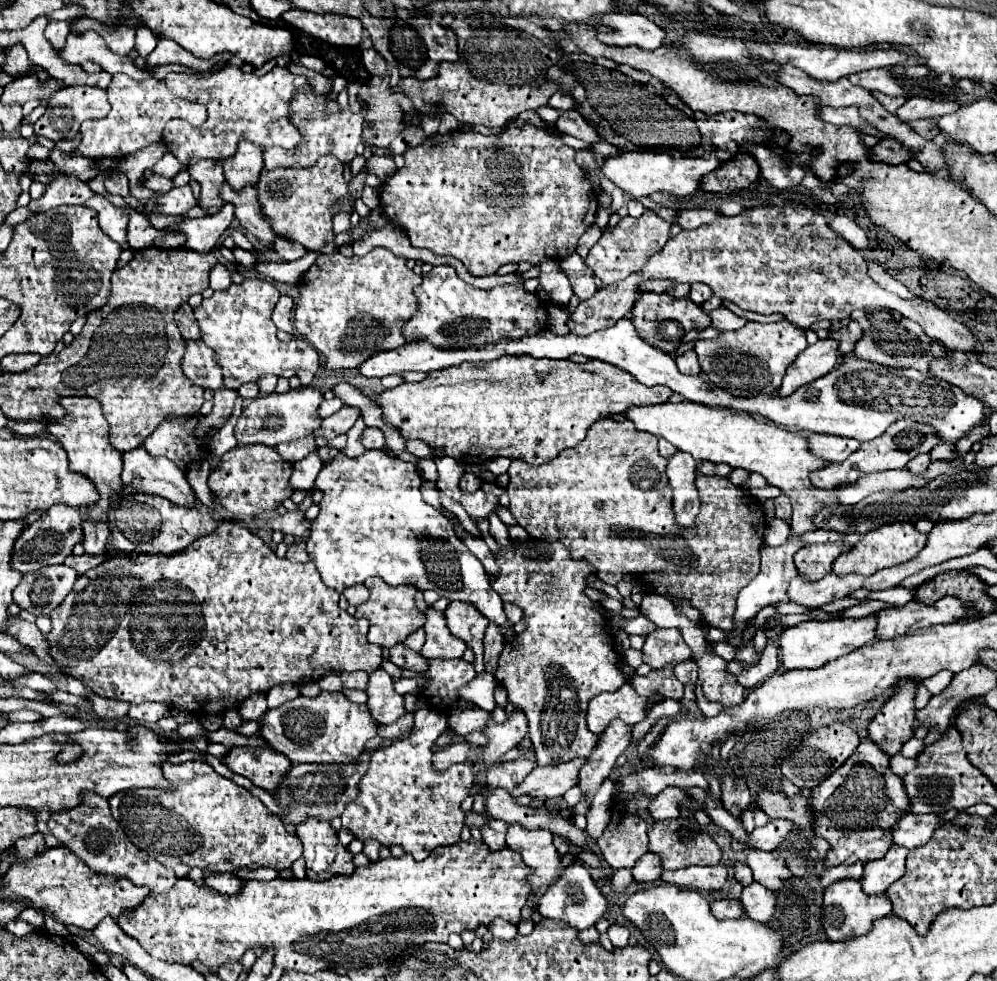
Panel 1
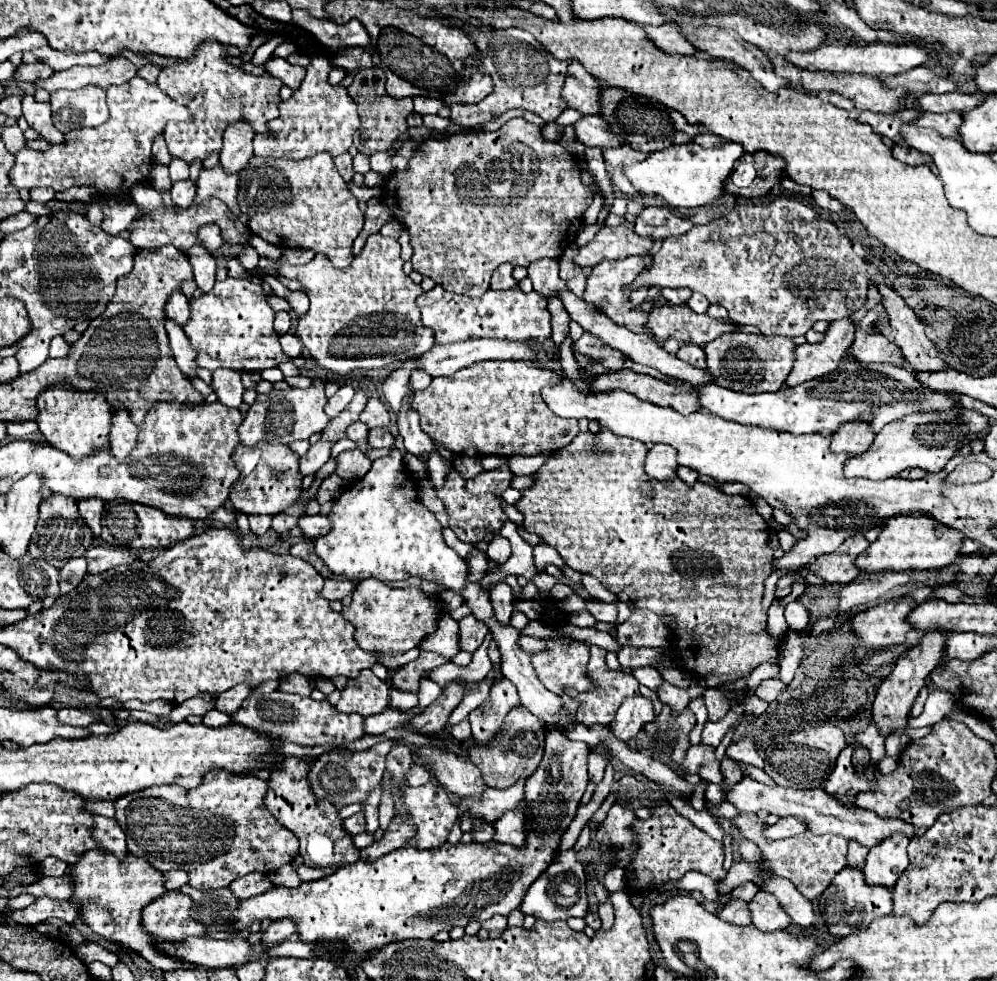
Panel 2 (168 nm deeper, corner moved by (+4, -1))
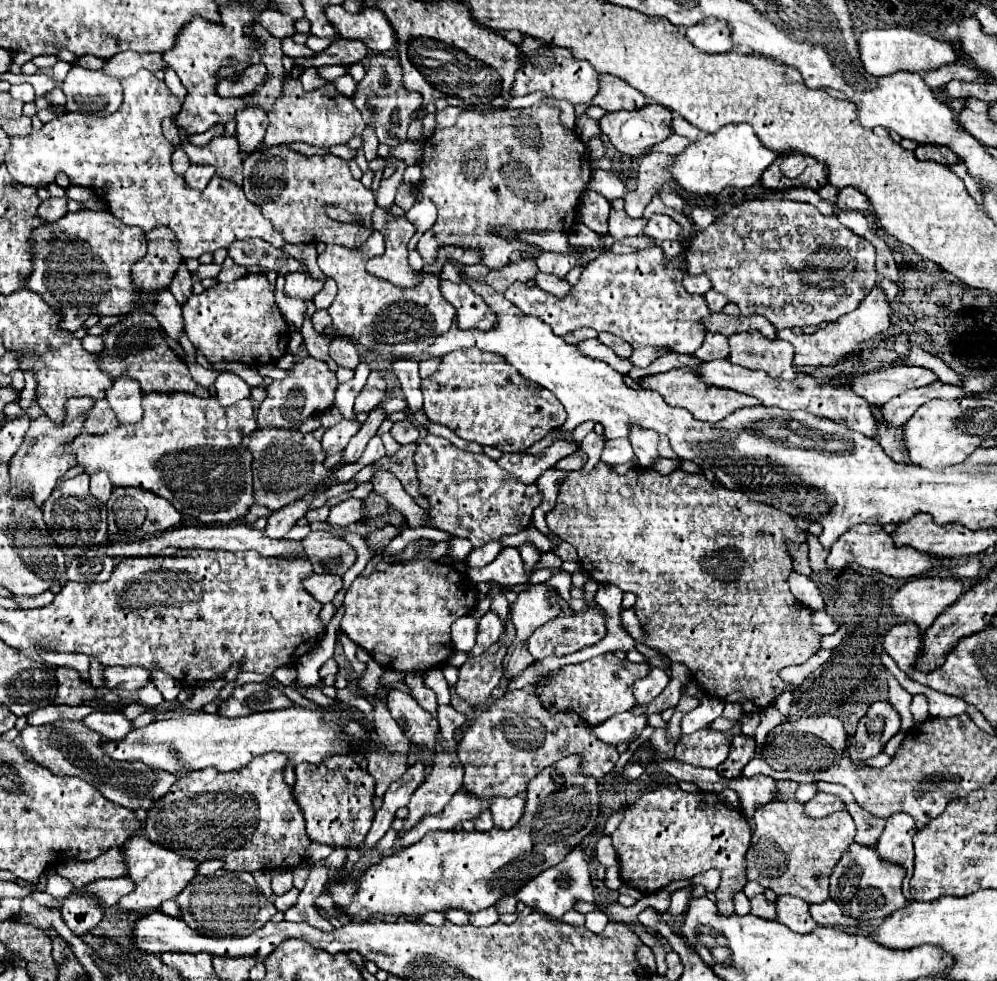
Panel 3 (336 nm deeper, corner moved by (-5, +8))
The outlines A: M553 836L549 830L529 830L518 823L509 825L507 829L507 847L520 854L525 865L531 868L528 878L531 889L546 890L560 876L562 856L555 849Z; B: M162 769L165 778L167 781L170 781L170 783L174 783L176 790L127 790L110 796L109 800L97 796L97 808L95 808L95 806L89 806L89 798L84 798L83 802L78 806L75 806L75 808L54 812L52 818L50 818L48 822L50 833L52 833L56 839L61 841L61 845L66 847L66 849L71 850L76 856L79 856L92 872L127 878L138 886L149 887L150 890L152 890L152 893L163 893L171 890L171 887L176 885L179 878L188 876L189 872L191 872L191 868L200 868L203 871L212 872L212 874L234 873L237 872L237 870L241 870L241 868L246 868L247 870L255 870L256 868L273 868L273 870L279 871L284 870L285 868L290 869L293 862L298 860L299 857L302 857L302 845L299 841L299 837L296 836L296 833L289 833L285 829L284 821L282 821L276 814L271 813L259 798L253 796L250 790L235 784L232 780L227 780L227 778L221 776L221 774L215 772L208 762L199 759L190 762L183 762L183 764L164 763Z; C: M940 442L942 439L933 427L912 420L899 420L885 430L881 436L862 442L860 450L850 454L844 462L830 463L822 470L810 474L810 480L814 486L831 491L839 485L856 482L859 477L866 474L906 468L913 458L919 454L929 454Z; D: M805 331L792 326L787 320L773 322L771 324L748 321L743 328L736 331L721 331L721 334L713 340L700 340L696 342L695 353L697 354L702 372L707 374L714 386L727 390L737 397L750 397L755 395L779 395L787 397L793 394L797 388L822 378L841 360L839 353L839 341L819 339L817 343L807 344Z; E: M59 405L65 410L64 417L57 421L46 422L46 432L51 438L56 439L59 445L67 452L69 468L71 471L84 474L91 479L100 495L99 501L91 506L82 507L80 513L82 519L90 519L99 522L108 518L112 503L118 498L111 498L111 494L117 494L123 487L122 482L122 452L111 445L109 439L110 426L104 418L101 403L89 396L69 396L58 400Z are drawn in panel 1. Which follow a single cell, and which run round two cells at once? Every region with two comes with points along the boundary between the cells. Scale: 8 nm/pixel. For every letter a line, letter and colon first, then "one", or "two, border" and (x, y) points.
A: one
B: two, border (109, 800), (110, 814), (126, 837), (137, 847), (172, 869), (178, 878)
C: one
D: two, border (808, 345), (786, 368), (781, 383), (777, 388), (777, 393)
E: one

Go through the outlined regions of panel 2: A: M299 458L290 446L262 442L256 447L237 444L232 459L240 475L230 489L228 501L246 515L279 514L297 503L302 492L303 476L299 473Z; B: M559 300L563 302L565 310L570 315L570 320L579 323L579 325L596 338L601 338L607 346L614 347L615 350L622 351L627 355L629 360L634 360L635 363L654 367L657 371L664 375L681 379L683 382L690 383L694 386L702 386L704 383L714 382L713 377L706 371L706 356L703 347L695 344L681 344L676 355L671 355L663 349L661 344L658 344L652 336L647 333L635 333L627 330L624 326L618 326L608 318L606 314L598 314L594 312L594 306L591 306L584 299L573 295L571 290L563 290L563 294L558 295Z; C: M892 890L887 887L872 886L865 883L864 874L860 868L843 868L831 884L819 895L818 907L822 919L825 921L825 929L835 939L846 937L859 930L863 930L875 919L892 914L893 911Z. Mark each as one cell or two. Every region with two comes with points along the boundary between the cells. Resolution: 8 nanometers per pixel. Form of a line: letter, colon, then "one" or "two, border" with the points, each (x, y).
A: one
B: two, border (675, 355), (688, 364), (704, 369)
C: one

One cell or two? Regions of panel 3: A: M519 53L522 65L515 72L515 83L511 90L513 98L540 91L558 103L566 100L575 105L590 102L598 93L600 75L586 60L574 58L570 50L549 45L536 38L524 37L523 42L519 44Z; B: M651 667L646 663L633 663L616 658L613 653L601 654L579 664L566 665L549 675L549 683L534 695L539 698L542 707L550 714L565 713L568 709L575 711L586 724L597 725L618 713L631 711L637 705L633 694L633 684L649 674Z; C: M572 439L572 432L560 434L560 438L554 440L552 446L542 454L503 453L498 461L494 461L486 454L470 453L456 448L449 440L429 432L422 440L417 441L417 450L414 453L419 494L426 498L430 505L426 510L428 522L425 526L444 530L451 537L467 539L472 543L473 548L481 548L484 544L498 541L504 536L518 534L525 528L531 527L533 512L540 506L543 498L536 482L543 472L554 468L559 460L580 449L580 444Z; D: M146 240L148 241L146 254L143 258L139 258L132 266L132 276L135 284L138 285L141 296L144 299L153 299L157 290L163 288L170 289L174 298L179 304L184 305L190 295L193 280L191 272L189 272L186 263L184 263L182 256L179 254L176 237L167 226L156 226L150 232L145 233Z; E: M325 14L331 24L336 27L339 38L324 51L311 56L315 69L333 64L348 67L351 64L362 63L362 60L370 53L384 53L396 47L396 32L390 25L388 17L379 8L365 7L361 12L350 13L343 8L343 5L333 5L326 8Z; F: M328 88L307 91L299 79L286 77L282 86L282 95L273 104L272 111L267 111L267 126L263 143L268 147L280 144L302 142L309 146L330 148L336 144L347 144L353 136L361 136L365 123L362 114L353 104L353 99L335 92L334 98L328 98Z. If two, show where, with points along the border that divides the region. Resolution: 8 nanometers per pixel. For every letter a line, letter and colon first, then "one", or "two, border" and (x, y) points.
A: one
B: one
C: two, border (497, 461), (496, 463), (501, 468), (524, 484), (535, 482)
D: two, border (182, 260), (174, 273), (167, 286)
E: two, border (339, 37), (358, 39), (371, 52)
F: one

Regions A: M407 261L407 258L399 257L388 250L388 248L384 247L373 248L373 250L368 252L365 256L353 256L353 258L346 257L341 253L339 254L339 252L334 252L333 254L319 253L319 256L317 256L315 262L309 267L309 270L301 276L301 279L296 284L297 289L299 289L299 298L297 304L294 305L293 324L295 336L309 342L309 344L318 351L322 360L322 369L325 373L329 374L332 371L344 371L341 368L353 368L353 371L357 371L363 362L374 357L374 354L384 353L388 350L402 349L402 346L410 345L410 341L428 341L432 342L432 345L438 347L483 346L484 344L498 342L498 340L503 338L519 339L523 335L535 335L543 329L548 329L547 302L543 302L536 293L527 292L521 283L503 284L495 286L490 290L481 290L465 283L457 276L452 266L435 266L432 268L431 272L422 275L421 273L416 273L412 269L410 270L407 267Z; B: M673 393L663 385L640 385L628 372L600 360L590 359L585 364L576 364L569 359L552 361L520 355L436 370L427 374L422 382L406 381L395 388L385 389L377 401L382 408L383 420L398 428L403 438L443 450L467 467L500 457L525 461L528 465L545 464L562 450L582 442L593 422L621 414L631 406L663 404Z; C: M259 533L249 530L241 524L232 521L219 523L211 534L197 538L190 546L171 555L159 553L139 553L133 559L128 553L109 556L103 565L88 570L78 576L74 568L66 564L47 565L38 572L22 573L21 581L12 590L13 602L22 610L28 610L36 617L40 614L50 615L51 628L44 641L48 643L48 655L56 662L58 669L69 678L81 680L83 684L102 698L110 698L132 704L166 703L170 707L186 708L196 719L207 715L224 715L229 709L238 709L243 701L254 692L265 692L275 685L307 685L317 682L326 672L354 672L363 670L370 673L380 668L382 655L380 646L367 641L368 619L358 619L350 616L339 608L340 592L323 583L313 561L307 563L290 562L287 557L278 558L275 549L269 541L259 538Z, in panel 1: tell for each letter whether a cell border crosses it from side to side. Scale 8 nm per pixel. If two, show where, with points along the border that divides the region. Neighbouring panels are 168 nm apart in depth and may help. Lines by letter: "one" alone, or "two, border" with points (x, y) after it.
A: two, border (422, 275), (421, 283), (413, 291), (416, 312), (403, 329), (403, 334), (410, 340)
B: one
C: two, border (78, 576), (70, 592), (50, 612), (50, 615)

